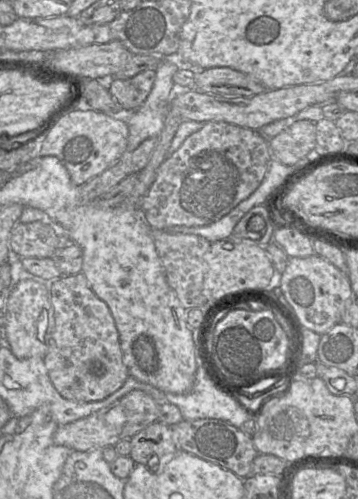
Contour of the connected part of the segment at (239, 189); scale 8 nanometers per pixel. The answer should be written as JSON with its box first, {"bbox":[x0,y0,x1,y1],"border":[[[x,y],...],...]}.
{"bbox":[139,122,269,230],"border":[[[207,122],[160,165],[155,181],[139,207],[141,216],[156,230],[210,225],[260,186],[269,161],[269,140],[258,131],[225,122]]]}

